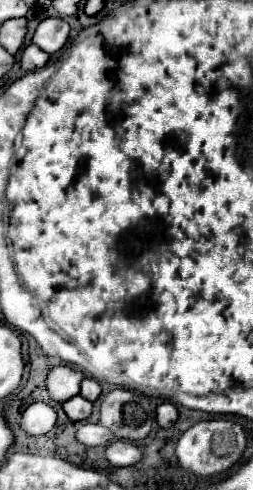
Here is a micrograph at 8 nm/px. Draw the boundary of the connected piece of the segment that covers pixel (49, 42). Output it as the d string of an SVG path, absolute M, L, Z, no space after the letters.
M50 17L38 25L38 29L34 31L32 43L46 53L56 53L66 43L68 33L70 33L70 25L64 19Z

